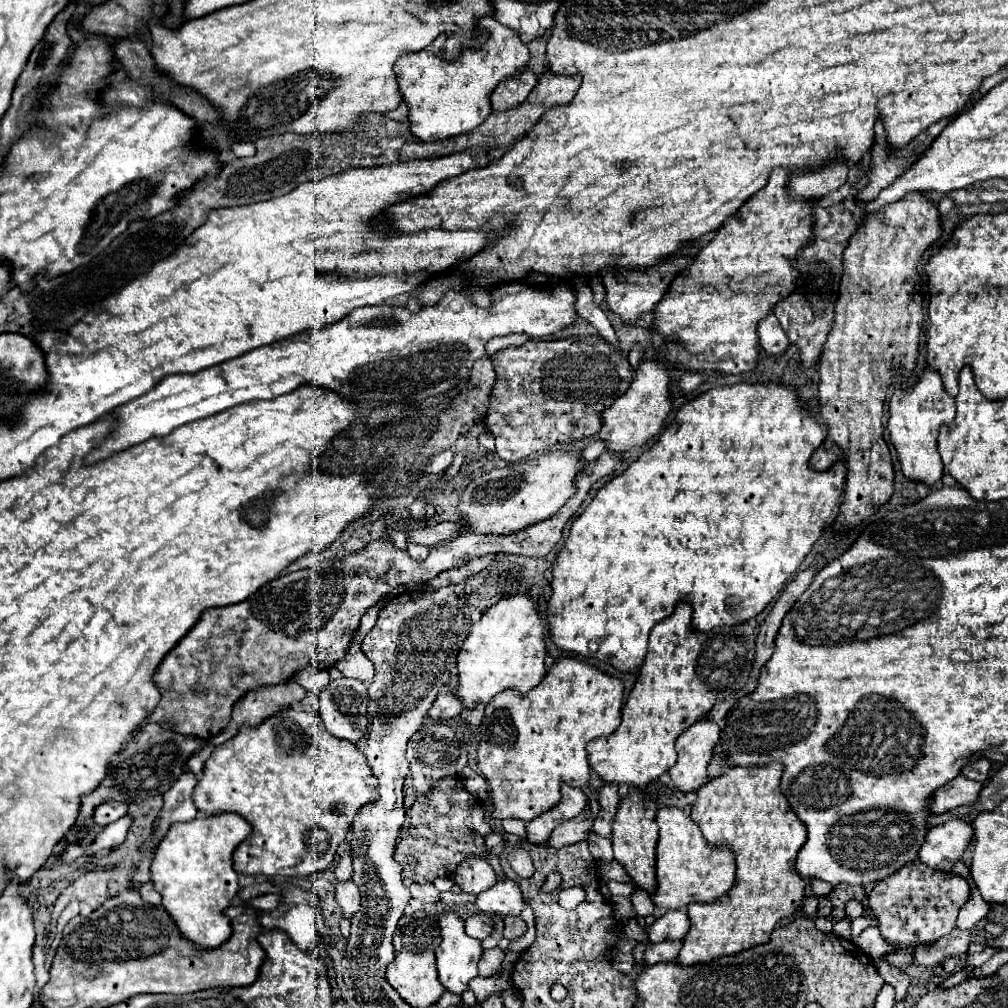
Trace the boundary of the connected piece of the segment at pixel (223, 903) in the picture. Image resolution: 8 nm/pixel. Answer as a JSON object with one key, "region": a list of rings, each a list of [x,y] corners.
{"region":[[[236,812],[174,822],[154,852],[150,874],[162,896],[162,906],[176,920],[184,936],[198,946],[216,948],[230,936],[230,920],[222,910],[234,902],[238,892],[232,852],[250,832],[252,826]]]}

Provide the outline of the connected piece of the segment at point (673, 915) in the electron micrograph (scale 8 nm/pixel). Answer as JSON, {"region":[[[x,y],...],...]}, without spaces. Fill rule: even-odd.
{"region":[[[670,910],[646,926],[646,936],[650,942],[660,940],[682,940],[690,928],[688,914],[682,910]]]}

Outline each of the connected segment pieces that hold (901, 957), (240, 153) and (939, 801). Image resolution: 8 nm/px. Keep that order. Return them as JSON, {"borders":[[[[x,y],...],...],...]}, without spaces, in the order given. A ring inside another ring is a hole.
{"borders":[[[[900,950],[894,954],[886,955],[883,961],[890,965],[896,965],[896,967],[900,968],[901,970],[905,970],[908,966],[913,964],[912,955],[908,952],[905,954]]],[[[237,142],[232,146],[232,151],[237,158],[246,158],[254,156],[256,147],[252,142]]],[[[958,776],[952,782],[940,786],[932,794],[932,800],[928,802],[928,808],[934,814],[942,814],[942,812],[948,812],[952,808],[972,804],[976,800],[976,796],[980,794],[980,790],[982,790],[980,782],[974,782],[974,780],[968,780],[964,776]]]]}

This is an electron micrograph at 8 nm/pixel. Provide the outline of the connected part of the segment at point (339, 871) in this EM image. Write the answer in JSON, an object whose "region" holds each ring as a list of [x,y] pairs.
{"region":[[[350,851],[344,853],[342,860],[339,860],[338,866],[334,868],[334,874],[336,874],[336,880],[338,882],[348,882],[352,876],[352,853]]]}

